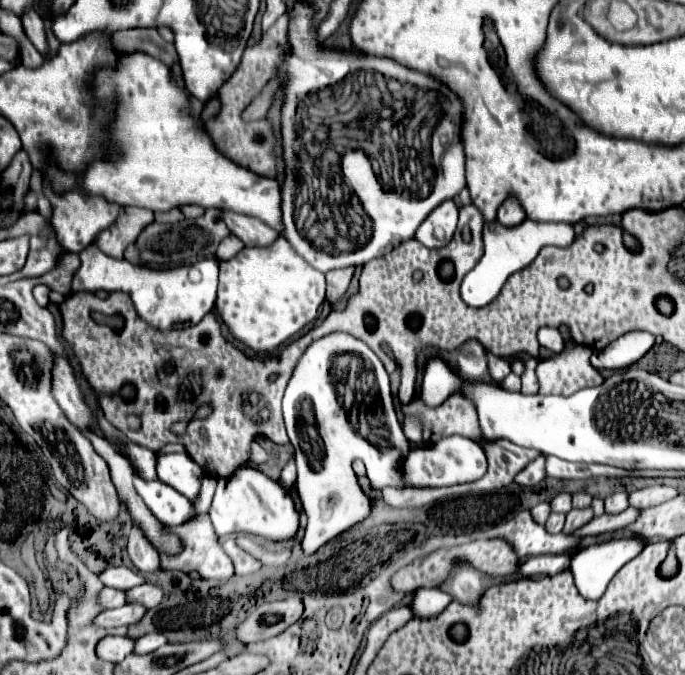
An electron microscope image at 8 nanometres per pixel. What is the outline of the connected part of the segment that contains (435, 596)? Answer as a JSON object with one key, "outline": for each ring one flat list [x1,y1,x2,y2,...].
{"outline":[[417,589,411,597,409,609,413,613,415,619,433,619,437,617,449,603,453,601,453,597,441,589]]}

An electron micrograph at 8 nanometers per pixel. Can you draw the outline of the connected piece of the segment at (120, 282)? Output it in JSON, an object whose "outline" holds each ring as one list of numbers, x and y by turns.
{"outline":[[89,245,79,253,81,267,73,279,73,291,123,291,129,293,139,317,145,317,157,329,189,327,195,325,215,307,217,271,219,261,205,259,197,265,177,267,167,271,155,271,141,265,131,265,125,259,113,259,99,251,97,245]]}

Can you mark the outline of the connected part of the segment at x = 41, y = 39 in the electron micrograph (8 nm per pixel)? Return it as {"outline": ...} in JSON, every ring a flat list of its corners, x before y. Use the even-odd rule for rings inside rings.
{"outline":[[35,11,25,13,25,17,23,17,23,31,29,37,29,41,35,45,35,49,43,57,47,57,47,51,49,51,49,47,47,47,47,33,45,33,45,23,43,23,39,13,35,13]]}

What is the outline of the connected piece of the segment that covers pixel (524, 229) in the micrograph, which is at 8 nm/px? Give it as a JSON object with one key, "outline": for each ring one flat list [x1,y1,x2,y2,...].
{"outline":[[525,219,517,227,503,227,499,221,485,223,485,227,483,227,485,253,483,253,481,261,465,275,461,289,459,289,461,299,471,307,489,305,501,291,503,283,507,281,507,275,527,267,537,257,539,249,545,247,547,242,554,246,567,247,573,242,573,239,575,239,573,225,566,223,543,223,543,221,531,221,531,219]]}

